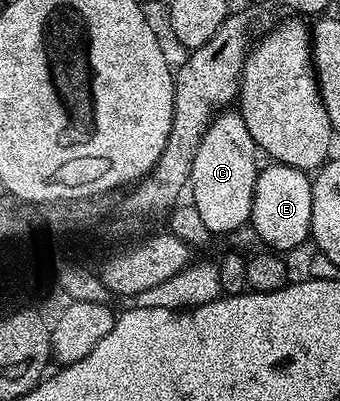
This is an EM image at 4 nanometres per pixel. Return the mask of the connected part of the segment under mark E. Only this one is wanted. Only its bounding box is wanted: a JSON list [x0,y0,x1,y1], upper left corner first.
[250,163,312,251]

